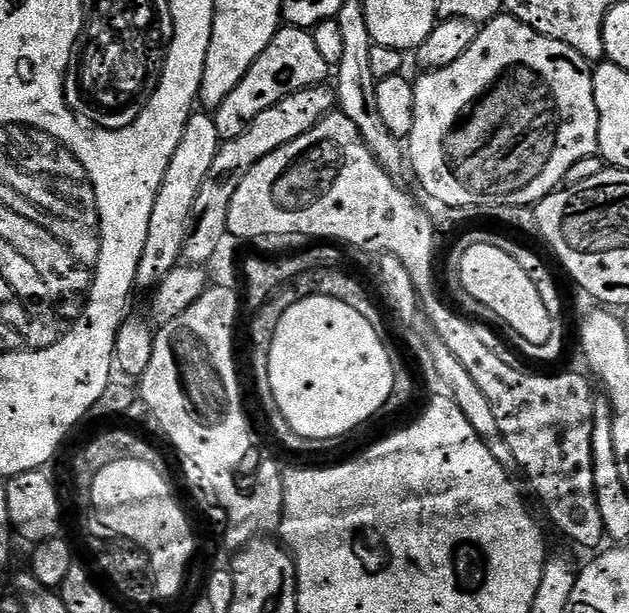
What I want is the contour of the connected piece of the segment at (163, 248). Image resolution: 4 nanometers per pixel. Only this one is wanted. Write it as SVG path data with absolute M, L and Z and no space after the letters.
M193 112L188 117L178 152L174 152L170 168L166 168L166 176L162 176L162 188L154 200L154 212L150 212L146 248L142 248L142 260L136 273L136 285L141 291L151 291L164 279L166 272L173 270L181 261L198 188L202 188L202 180L206 180L206 172L210 172L210 164L214 164L214 156L218 156L220 143L218 128L214 128L211 113Z

